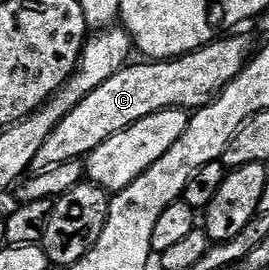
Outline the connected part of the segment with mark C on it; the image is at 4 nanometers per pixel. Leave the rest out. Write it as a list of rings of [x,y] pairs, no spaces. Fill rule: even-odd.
[[[226,35],[196,49],[182,57],[174,57],[172,61],[146,60],[145,65],[126,64],[107,83],[99,83],[91,95],[87,95],[47,135],[43,147],[39,147],[35,159],[31,159],[29,173],[43,175],[43,171],[51,171],[68,161],[79,161],[88,157],[99,143],[107,143],[111,135],[119,135],[119,131],[127,131],[139,119],[147,119],[147,115],[155,115],[168,109],[184,109],[196,111],[207,107],[243,71],[243,67],[251,60],[249,41],[245,37]]]

